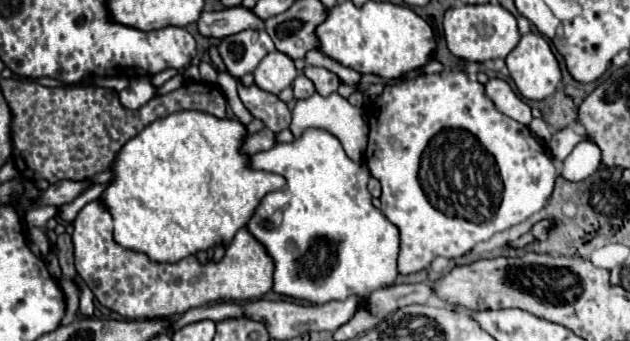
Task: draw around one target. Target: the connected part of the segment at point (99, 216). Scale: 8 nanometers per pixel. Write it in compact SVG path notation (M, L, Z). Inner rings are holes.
M103 199L87 203L73 221L75 267L97 301L127 319L179 317L187 309L213 301L243 301L263 297L273 285L273 263L261 243L243 227L227 245L221 261L199 263L197 255L177 263L157 263L145 253L127 249L113 239L113 217Z

